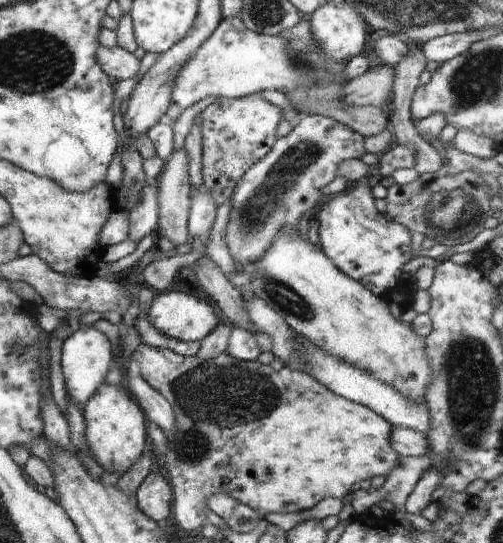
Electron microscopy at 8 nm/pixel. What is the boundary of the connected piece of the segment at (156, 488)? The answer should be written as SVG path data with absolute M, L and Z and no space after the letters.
M151 472L139 486L134 502L149 519L159 523L171 515L171 493L167 479Z

